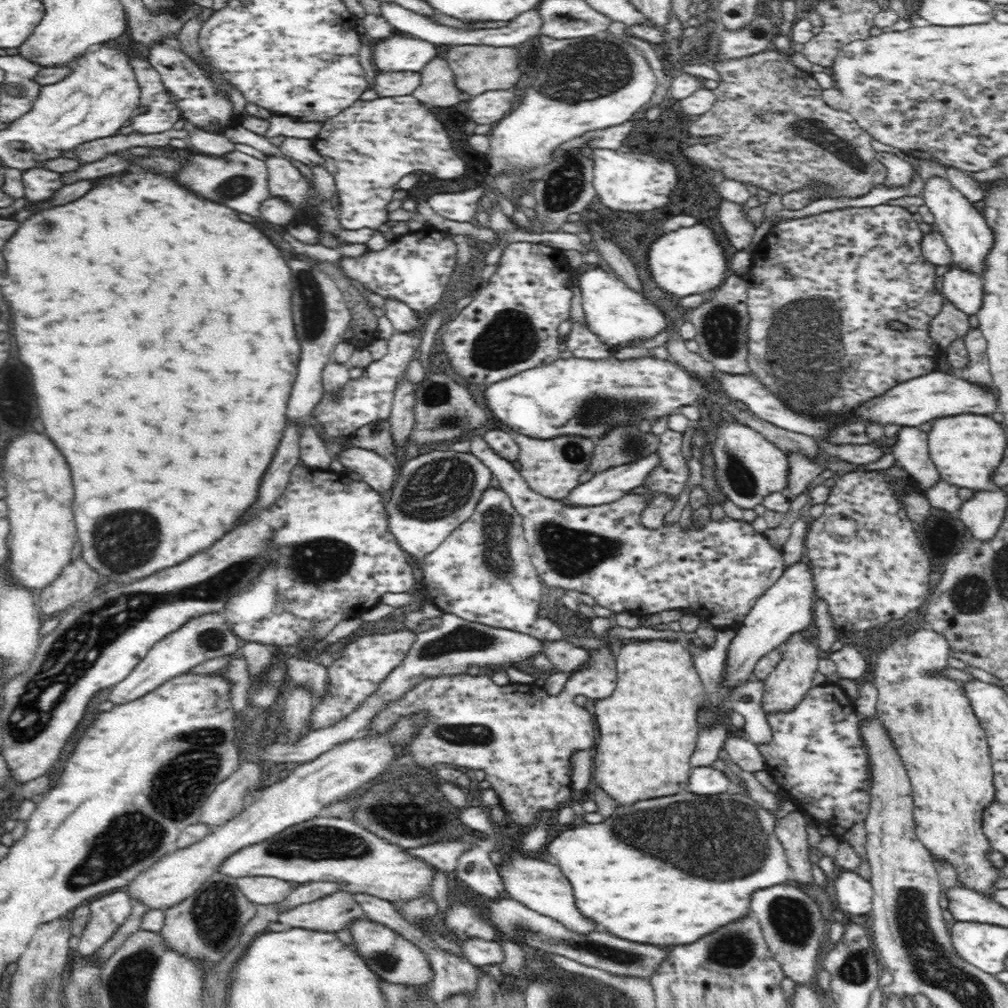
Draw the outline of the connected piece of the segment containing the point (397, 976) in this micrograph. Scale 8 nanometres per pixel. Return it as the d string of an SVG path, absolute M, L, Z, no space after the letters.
M352 920L348 924L354 944L360 946L360 954L364 954L366 962L372 970L386 982L405 985L410 988L429 986L433 979L433 970L426 954L418 946L406 940L391 928L372 920Z

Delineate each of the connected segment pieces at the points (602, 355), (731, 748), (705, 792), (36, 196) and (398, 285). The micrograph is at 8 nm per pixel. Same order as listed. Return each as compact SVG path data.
M572 322L571 332L566 346L568 351L574 354L574 358L586 359L608 359L613 355L608 351L608 347L588 330L585 322Z
M727 738L723 749L728 752L728 760L746 772L755 773L767 768L760 749L749 739Z
M711 765L691 768L686 790L700 796L712 796L731 791L732 783L726 774Z
M32 168L22 171L22 182L26 188L26 200L28 202L46 202L50 200L56 190L60 190L62 184L62 176L44 168Z
M434 228L408 232L388 243L380 251L367 250L358 257L344 256L339 267L346 277L357 280L364 288L385 299L398 299L420 314L431 312L448 289L450 276L456 266L456 245L449 234Z

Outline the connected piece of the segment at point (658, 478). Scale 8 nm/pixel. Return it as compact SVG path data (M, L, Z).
M668 429L659 436L659 466L645 478L642 485L648 488L648 499L656 492L662 492L677 500L689 480L688 462L682 454L682 433Z

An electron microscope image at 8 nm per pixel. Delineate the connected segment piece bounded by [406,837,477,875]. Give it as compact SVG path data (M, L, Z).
M476 837L458 838L448 842L436 842L422 848L406 849L406 853L421 858L426 864L435 866L450 875L457 867L458 857L471 850L477 842Z

